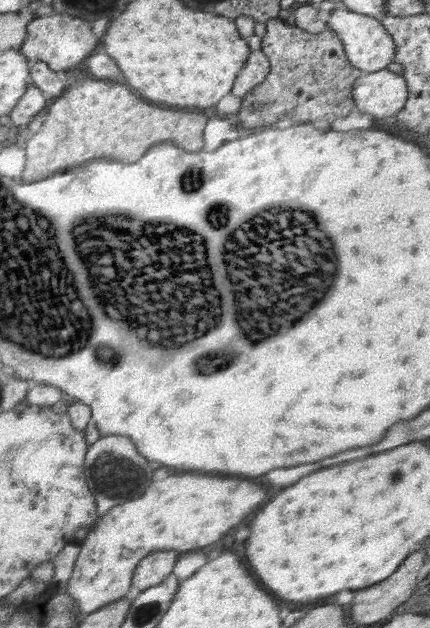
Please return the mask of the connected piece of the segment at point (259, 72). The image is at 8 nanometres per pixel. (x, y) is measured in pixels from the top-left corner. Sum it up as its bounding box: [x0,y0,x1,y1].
[232,50,270,98]

